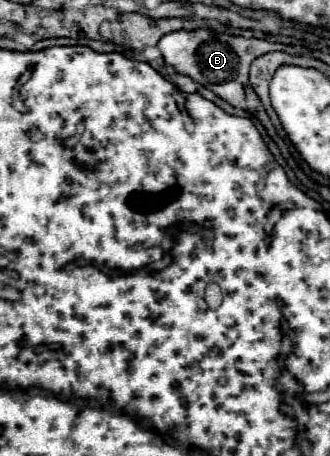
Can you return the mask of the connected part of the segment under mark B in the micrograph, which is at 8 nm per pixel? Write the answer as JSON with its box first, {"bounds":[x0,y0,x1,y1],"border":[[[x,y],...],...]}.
{"bounds":[157,30,295,136],"border":[[[195,30],[195,32],[171,32],[165,34],[157,48],[161,50],[161,56],[165,60],[165,64],[173,66],[179,74],[185,74],[189,78],[193,78],[193,82],[209,88],[213,94],[217,94],[221,100],[229,102],[231,106],[249,112],[251,116],[255,116],[257,120],[261,120],[269,134],[273,136],[273,126],[269,124],[269,118],[265,114],[265,108],[261,104],[261,100],[255,96],[255,90],[249,84],[249,64],[267,52],[273,50],[285,50],[289,54],[295,54],[295,46],[281,46],[281,44],[269,44],[265,40],[257,40],[257,38],[241,38],[241,36],[229,36],[229,34],[217,34],[211,30]]]}

